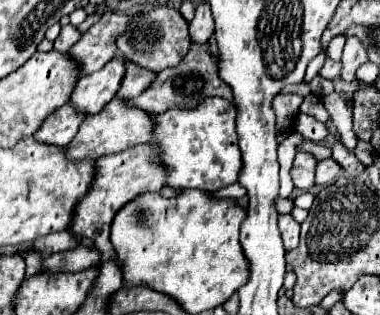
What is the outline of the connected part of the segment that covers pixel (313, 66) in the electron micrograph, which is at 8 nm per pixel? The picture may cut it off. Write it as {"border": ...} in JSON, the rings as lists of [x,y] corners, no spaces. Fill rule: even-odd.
{"border":[[[319,53],[311,62],[309,63],[306,74],[305,82],[313,80],[313,78],[318,75],[320,69],[323,67],[326,60],[326,55],[324,53]]]}

